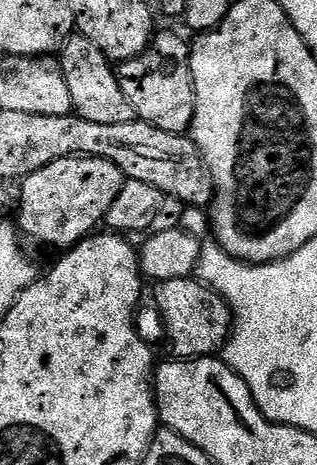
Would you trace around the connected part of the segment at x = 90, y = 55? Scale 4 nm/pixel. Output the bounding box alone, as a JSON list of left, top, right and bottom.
[58,34,136,126]

